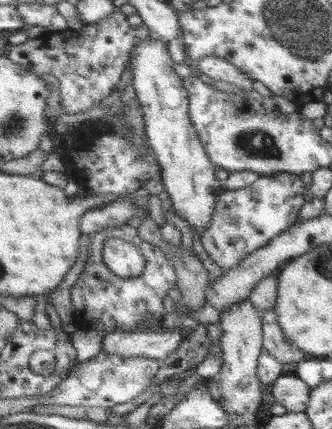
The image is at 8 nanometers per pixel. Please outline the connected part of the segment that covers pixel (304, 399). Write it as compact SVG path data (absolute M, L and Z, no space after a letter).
M295 373L284 374L275 381L272 388L275 402L290 413L304 413L311 402L311 388Z

